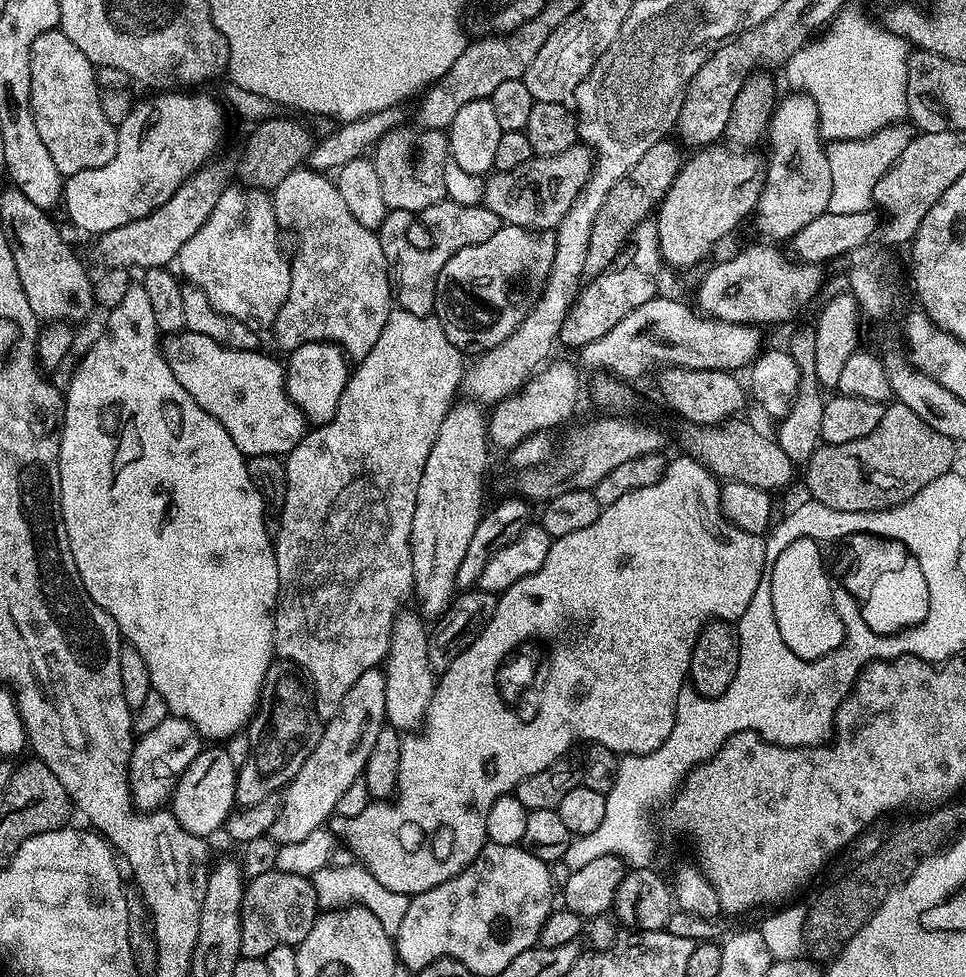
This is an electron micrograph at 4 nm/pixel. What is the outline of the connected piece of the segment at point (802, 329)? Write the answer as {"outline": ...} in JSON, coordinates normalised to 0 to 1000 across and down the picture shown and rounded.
{"outline":[[[825,331],[816,346],[814,359],[825,372],[827,377],[827,397],[819,420],[808,429],[808,434],[803,449],[814,467],[821,476],[834,475],[837,469],[845,463],[850,453],[851,420],[853,419],[853,402],[845,381],[845,335],[842,331]]]}

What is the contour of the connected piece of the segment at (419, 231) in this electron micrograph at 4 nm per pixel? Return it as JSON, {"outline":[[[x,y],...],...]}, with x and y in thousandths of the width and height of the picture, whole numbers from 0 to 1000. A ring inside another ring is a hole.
{"outline":[[[459,204],[455,208],[437,215],[434,219],[421,217],[420,215],[405,214],[402,221],[398,224],[395,231],[391,235],[393,251],[400,260],[402,269],[402,285],[406,289],[409,310],[416,317],[424,321],[434,323],[448,322],[451,314],[451,286],[470,260],[482,252],[495,252],[503,248],[503,244],[511,244],[516,235],[520,232],[520,227],[511,215],[502,213],[500,208],[496,209],[472,209],[466,204]]]}

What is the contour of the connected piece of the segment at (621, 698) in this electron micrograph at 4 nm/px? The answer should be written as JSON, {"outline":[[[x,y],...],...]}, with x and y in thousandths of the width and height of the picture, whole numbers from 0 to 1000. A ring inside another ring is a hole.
{"outline":[[[701,466],[700,472],[693,474],[687,480],[687,487],[677,497],[665,497],[665,502],[656,502],[652,506],[644,506],[644,510],[635,516],[624,517],[621,521],[621,528],[612,536],[607,538],[607,542],[594,542],[594,547],[586,547],[585,549],[577,549],[572,552],[569,563],[565,567],[565,575],[561,575],[561,579],[553,588],[542,590],[536,596],[532,596],[532,600],[528,600],[522,606],[517,607],[513,615],[513,627],[511,633],[507,633],[507,637],[497,646],[497,651],[480,666],[474,669],[474,673],[470,673],[470,678],[466,678],[466,682],[461,688],[454,689],[451,705],[447,708],[447,713],[443,720],[443,726],[439,728],[437,744],[428,748],[425,751],[419,752],[414,758],[414,779],[412,780],[412,800],[408,818],[405,821],[382,821],[373,833],[362,836],[360,839],[351,839],[348,847],[343,852],[349,861],[352,860],[365,872],[367,879],[377,886],[396,907],[403,911],[411,912],[412,915],[420,916],[423,919],[431,917],[434,913],[445,911],[449,907],[453,907],[458,903],[462,903],[466,898],[472,897],[482,885],[489,884],[491,878],[499,869],[505,860],[504,856],[504,834],[507,833],[508,826],[518,815],[524,815],[533,812],[535,802],[538,802],[545,796],[549,796],[549,792],[557,792],[557,788],[565,788],[565,784],[569,784],[575,778],[587,775],[588,765],[595,759],[596,756],[609,757],[613,762],[626,762],[631,768],[636,768],[639,772],[653,772],[656,774],[668,774],[671,770],[681,768],[681,764],[685,764],[685,759],[689,759],[689,755],[694,755],[694,747],[698,747],[698,739],[700,738],[700,720],[704,713],[704,708],[710,703],[710,697],[713,695],[716,686],[716,666],[720,660],[723,649],[728,645],[730,639],[736,633],[753,633],[755,636],[765,636],[768,628],[772,628],[772,620],[776,620],[776,612],[781,612],[781,604],[785,604],[785,596],[789,592],[789,588],[793,584],[793,574],[796,572],[797,565],[793,560],[791,549],[782,549],[775,545],[769,545],[766,540],[760,539],[758,535],[749,528],[749,523],[745,521],[745,502],[746,496],[743,494],[742,488],[738,487],[724,475],[720,471],[715,471],[713,467]]]}

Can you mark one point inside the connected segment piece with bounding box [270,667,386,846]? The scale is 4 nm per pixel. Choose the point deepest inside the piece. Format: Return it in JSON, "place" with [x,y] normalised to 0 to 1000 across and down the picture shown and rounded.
{"place":[322,817]}

